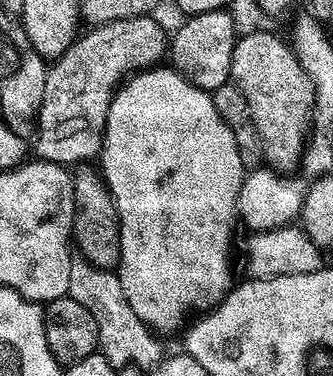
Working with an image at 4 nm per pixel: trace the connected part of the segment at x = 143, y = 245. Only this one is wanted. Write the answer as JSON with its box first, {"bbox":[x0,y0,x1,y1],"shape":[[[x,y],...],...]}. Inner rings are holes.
{"bbox":[101,66,245,330],"shape":[[[151,66],[146,70],[136,71],[134,74],[128,75],[115,89],[115,95],[111,98],[105,122],[101,149],[101,161],[103,160],[101,175],[107,188],[111,191],[119,215],[121,254],[119,255],[117,275],[121,282],[121,290],[125,290],[125,298],[129,302],[129,306],[133,306],[133,312],[152,330],[175,328],[179,323],[182,325],[188,319],[187,312],[193,311],[194,308],[210,310],[231,291],[233,287],[233,279],[231,280],[231,231],[234,230],[235,224],[237,225],[238,195],[241,194],[241,186],[245,177],[241,154],[237,150],[237,138],[231,127],[223,121],[221,114],[217,114],[217,106],[212,93],[206,88],[197,87],[174,67],[161,67],[163,66]]]}

